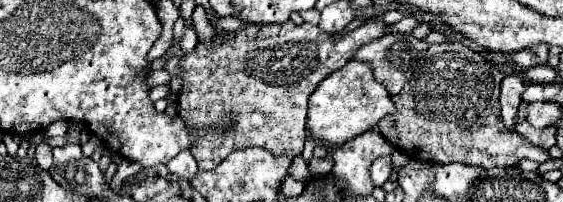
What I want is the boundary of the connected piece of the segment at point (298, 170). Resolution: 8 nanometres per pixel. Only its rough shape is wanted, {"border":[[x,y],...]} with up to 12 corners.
{"border":[[297,156],[289,168],[297,180],[307,182],[309,170],[303,156]]}

